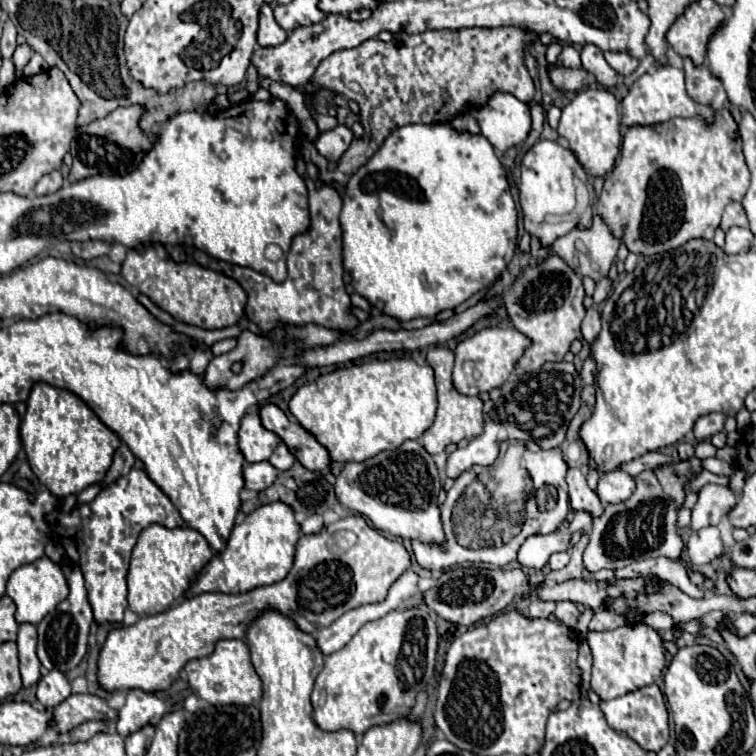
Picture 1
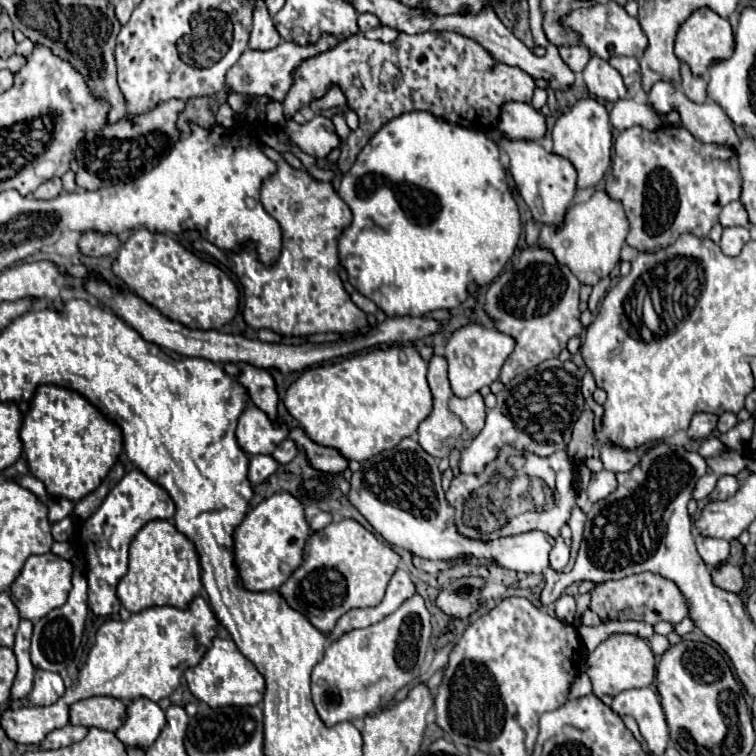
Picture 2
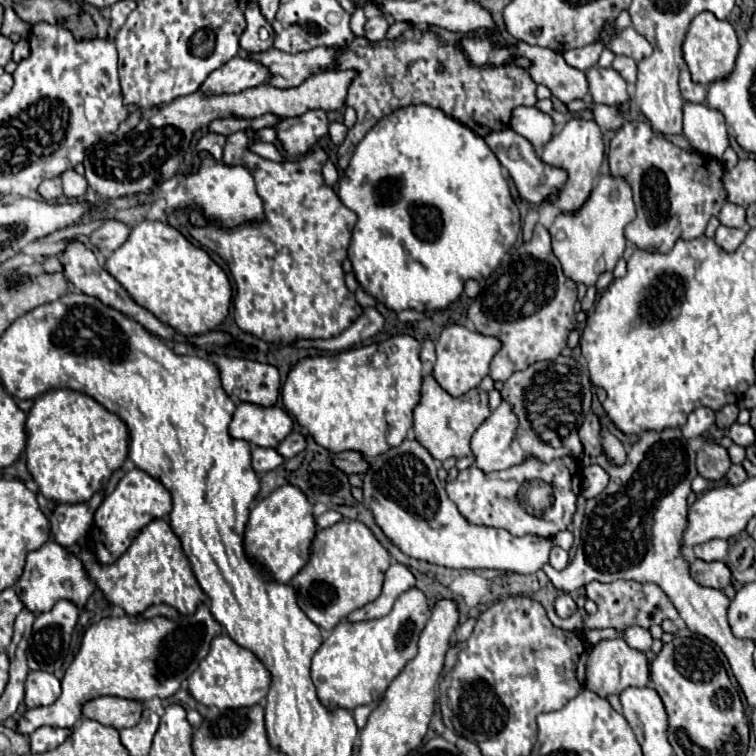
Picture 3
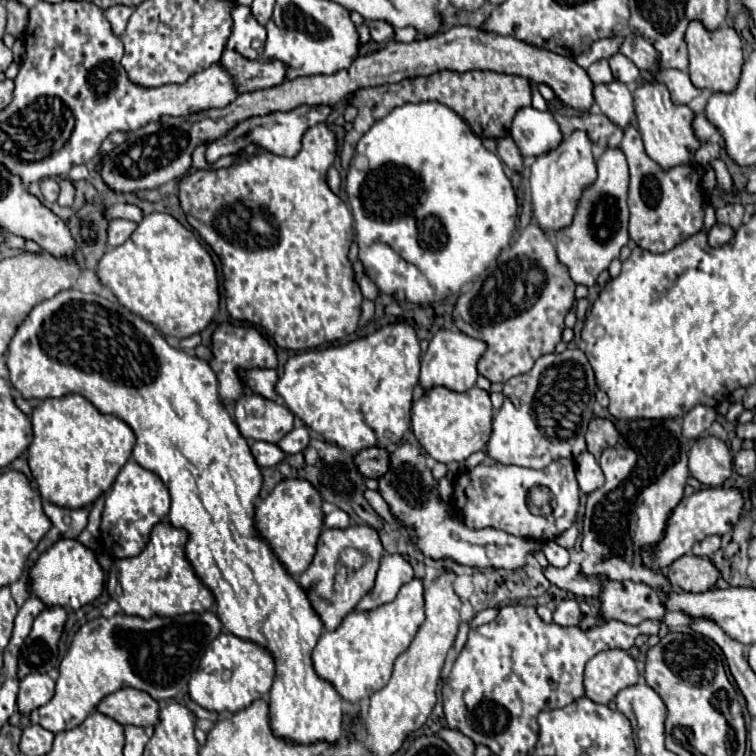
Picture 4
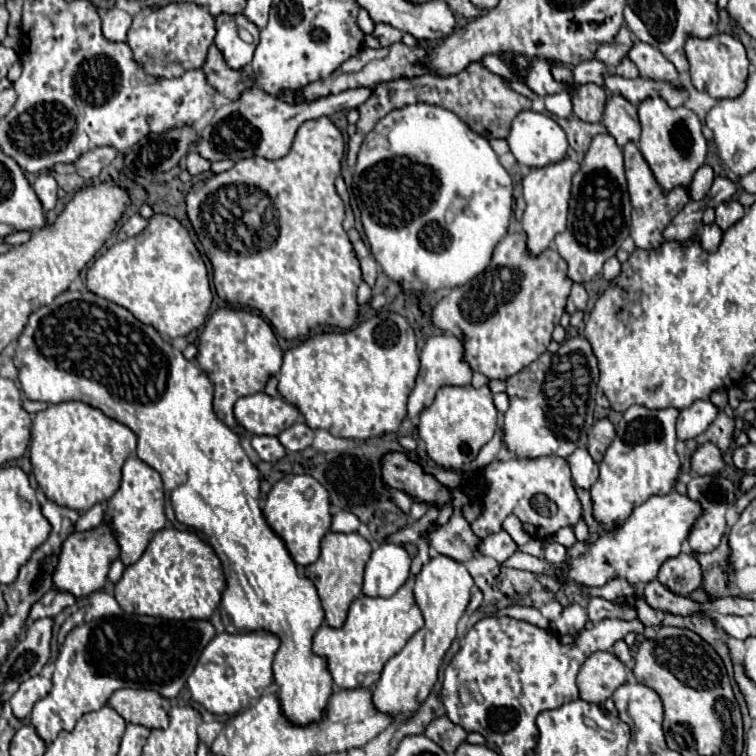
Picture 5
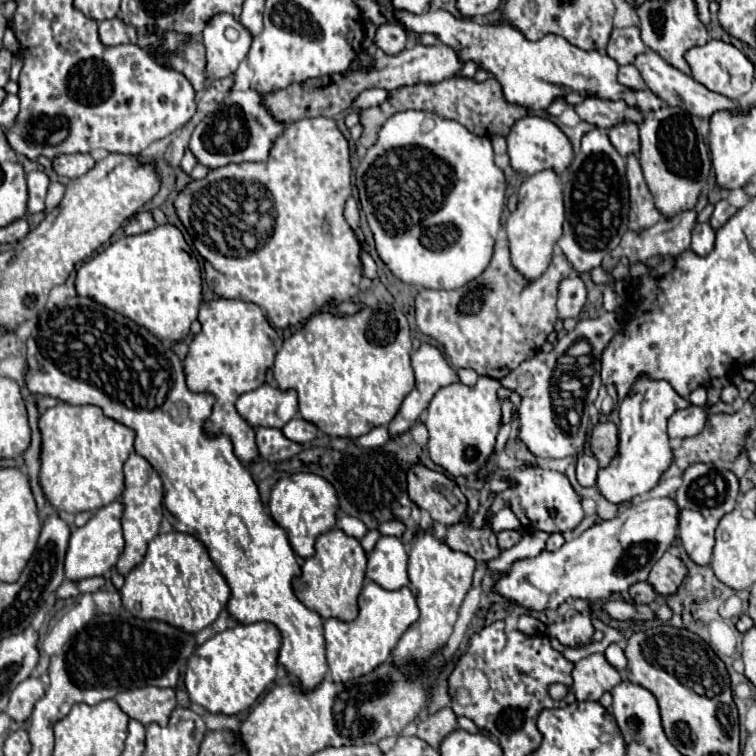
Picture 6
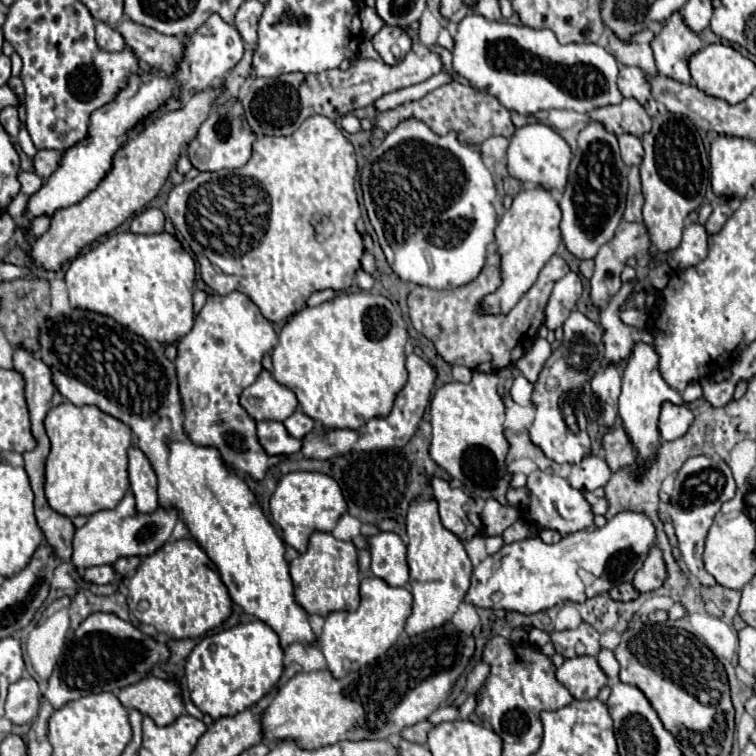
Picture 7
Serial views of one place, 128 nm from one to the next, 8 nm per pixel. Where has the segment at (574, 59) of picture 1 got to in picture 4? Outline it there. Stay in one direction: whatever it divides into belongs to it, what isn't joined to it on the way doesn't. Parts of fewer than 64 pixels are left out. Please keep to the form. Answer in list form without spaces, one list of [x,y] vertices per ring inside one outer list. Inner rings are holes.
[[[618,36],[618,38],[604,38],[604,40],[596,40],[596,42],[586,50],[586,52],[582,52],[582,54],[576,58],[576,64],[582,66],[582,68],[586,70],[586,68],[590,68],[590,64],[594,64],[596,60],[610,58],[612,54],[618,52],[620,40],[622,40],[622,36]]]

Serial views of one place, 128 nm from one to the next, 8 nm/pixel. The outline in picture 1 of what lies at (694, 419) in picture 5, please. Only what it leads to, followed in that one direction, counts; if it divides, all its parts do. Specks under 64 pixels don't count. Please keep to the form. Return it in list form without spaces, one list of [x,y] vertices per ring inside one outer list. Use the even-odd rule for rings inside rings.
[[[718,412],[700,416],[696,420],[696,424],[694,424],[694,436],[696,436],[696,440],[708,440],[710,436],[722,432],[724,430],[724,422],[726,422],[726,416],[718,414]]]

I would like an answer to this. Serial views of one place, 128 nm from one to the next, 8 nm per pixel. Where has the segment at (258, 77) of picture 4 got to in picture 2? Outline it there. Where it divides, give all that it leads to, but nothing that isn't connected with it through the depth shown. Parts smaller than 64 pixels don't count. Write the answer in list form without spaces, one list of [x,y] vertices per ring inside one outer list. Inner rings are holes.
[[[428,30],[428,32],[420,32],[420,34],[404,34],[400,32],[398,38],[390,44],[384,44],[380,40],[368,40],[364,38],[364,34],[354,34],[346,40],[342,40],[336,48],[314,56],[312,60],[304,60],[304,64],[296,70],[296,80],[292,84],[292,92],[288,92],[288,100],[282,102],[284,106],[284,116],[290,120],[298,110],[310,106],[314,100],[326,96],[326,92],[338,86],[346,98],[348,98],[348,106],[358,114],[360,118],[360,126],[358,130],[354,130],[340,152],[340,160],[338,160],[338,170],[342,174],[346,174],[350,170],[350,166],[354,164],[356,156],[360,154],[360,150],[370,142],[370,138],[392,118],[398,118],[400,114],[406,112],[430,112],[436,118],[442,118],[446,122],[452,124],[460,124],[466,128],[474,128],[474,130],[482,130],[482,132],[490,132],[492,128],[496,128],[496,110],[500,110],[500,106],[508,100],[518,100],[518,102],[530,102],[536,82],[530,74],[526,74],[524,70],[516,68],[516,66],[508,66],[504,62],[498,62],[482,44],[478,44],[472,38],[466,38],[458,32],[436,32],[436,30]]]

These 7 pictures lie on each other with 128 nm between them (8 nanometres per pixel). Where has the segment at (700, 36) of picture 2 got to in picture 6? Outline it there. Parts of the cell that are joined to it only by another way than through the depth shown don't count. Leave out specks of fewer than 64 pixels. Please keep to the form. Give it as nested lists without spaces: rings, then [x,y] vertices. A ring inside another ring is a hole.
[[[710,40],[704,46],[694,46],[686,52],[686,62],[692,68],[692,78],[706,86],[712,92],[718,92],[730,100],[738,100],[742,94],[746,94],[752,86],[754,66],[752,62],[732,44],[722,40]]]

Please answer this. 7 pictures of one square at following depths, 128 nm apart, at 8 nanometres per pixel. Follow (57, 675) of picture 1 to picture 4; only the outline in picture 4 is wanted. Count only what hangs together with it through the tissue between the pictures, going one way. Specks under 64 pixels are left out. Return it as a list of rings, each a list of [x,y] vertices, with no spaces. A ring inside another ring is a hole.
[[[28,674],[20,682],[18,692],[18,710],[22,714],[30,714],[32,710],[44,706],[54,696],[54,680],[48,674]]]

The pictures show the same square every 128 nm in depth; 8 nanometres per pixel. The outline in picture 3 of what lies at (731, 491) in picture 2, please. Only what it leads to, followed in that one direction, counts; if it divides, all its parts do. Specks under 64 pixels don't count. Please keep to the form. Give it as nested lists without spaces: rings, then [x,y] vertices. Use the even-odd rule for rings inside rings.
[[[732,464],[730,470],[726,472],[726,482],[728,482],[728,486],[736,486],[736,484],[744,482],[746,478],[748,478],[748,476],[746,476],[744,468],[742,468],[742,466],[736,466],[736,464]]]

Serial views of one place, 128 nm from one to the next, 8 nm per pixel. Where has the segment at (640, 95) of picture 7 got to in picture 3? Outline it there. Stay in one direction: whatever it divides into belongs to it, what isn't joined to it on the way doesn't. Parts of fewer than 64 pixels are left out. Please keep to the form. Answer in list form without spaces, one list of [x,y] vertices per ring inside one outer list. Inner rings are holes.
[[[616,56],[612,68],[616,72],[620,72],[620,76],[626,82],[636,82],[636,62],[632,58],[628,58],[628,56]]]

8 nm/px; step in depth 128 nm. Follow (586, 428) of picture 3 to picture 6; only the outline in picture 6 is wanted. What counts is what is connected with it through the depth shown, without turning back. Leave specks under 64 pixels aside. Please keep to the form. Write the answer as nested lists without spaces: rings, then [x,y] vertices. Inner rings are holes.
[[[598,422],[590,436],[590,450],[598,460],[600,468],[606,468],[618,448],[618,428],[614,422]]]

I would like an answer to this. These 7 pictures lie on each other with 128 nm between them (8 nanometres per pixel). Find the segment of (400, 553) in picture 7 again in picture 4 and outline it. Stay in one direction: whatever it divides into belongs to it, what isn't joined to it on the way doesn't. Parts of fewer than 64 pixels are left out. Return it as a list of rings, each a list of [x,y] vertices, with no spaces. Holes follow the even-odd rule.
[[[334,510],[332,514],[324,518],[324,526],[326,528],[346,528],[350,526],[350,516],[344,510]],[[386,554],[380,562],[380,570],[378,570],[372,592],[368,592],[368,596],[360,600],[356,610],[370,612],[382,604],[392,602],[398,590],[412,578],[414,578],[414,570],[400,554]]]

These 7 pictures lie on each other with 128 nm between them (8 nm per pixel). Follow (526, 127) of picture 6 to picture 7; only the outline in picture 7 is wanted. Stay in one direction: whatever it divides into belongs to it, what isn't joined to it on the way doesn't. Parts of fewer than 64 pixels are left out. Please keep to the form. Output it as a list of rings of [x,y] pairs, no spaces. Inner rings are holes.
[[[532,122],[514,132],[508,146],[508,172],[522,180],[532,184],[544,184],[544,188],[562,190],[568,176],[568,164],[572,160],[572,150],[568,142],[554,132],[550,126],[542,122]]]

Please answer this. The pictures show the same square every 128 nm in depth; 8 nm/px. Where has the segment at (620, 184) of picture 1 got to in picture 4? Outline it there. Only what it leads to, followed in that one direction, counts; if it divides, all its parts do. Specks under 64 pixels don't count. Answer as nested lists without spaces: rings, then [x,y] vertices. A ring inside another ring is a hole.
[[[630,124],[624,130],[620,150],[628,158],[630,166],[629,237],[648,252],[668,252],[676,244],[698,234],[704,226],[704,200],[706,200],[702,188],[704,170],[692,164],[674,166],[668,170],[662,168],[646,154],[642,134],[634,124]]]

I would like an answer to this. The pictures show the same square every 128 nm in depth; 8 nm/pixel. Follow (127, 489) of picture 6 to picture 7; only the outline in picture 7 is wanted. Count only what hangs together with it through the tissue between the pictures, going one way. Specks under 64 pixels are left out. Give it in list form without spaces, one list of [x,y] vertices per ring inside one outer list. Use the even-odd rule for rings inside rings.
[[[128,450],[128,478],[130,490],[136,498],[136,512],[150,514],[158,510],[158,478],[148,462],[148,458],[138,450]],[[128,556],[128,558],[116,560],[112,568],[114,568],[116,574],[120,574],[122,578],[128,578],[128,576],[138,568],[138,564],[140,564],[140,556]]]

